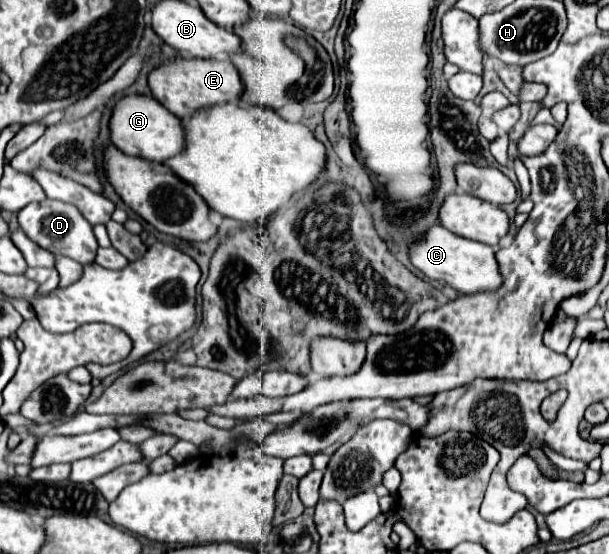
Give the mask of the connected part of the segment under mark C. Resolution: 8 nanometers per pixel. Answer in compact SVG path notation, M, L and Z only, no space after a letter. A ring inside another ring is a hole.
M431 226L421 240L413 240L407 248L411 264L427 278L445 280L461 294L475 294L481 290L495 290L501 286L501 274L495 260L495 252L487 244L479 244L457 234L445 232L443 226Z

